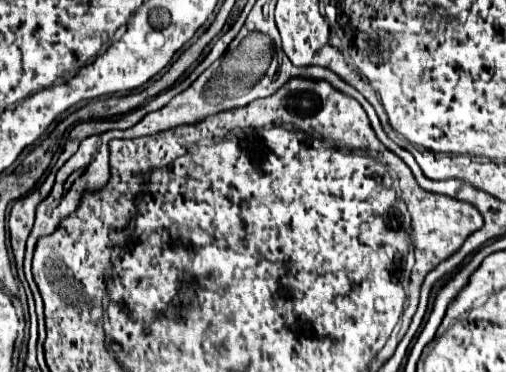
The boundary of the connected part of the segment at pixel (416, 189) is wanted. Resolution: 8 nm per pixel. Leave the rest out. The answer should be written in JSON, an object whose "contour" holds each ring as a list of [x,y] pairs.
{"contour":[[[400,159],[394,161],[396,167],[396,177],[400,179],[400,189],[402,189],[402,199],[408,205],[408,211],[412,215],[412,241],[416,241],[414,245],[414,255],[416,255],[416,263],[410,275],[410,307],[404,311],[404,319],[400,325],[400,333],[404,335],[404,331],[408,329],[408,319],[414,313],[416,305],[418,305],[418,297],[420,297],[420,285],[424,281],[424,277],[444,259],[448,259],[450,255],[454,255],[464,241],[468,239],[468,235],[472,235],[474,231],[478,231],[484,225],[484,217],[480,215],[480,211],[468,203],[468,201],[458,201],[454,197],[448,195],[438,195],[438,193],[428,193],[424,189],[420,189],[420,185],[416,183],[412,171],[408,169],[408,165]]]}

